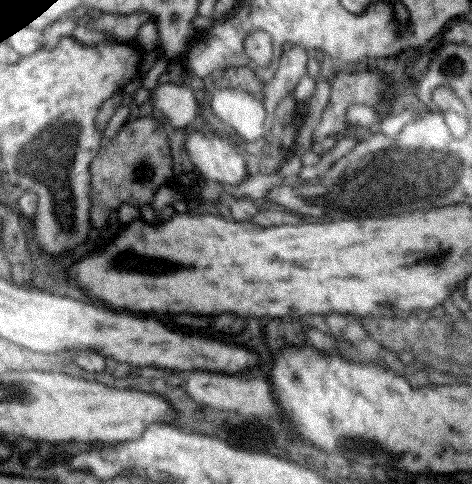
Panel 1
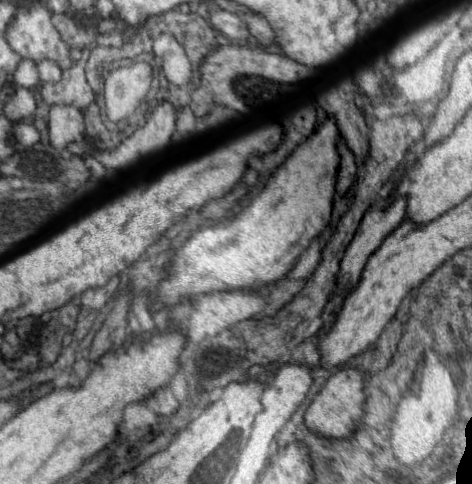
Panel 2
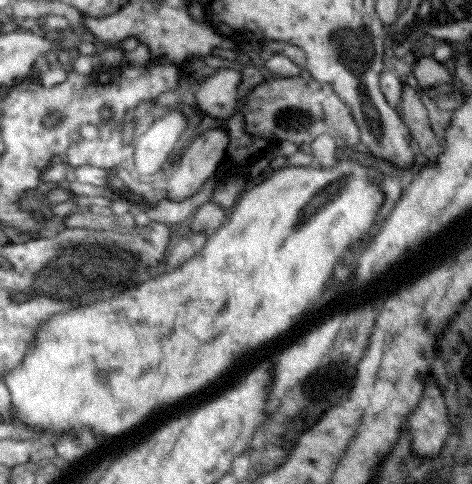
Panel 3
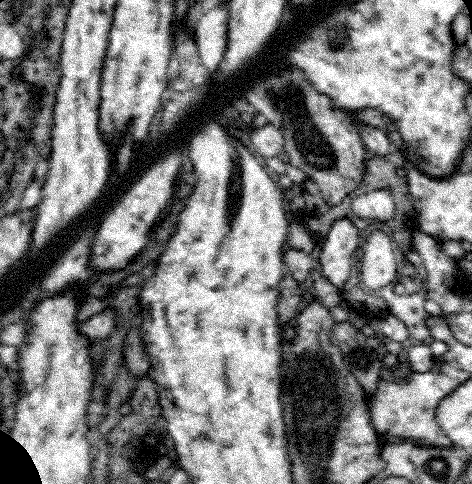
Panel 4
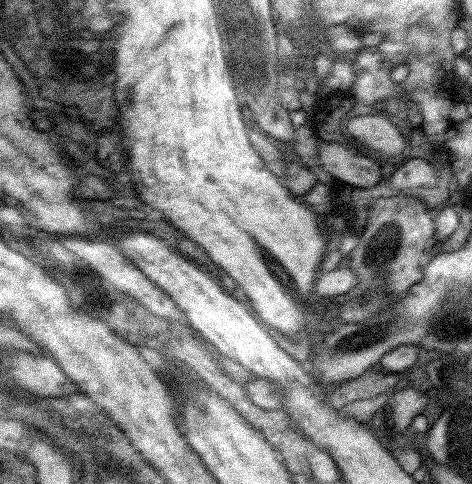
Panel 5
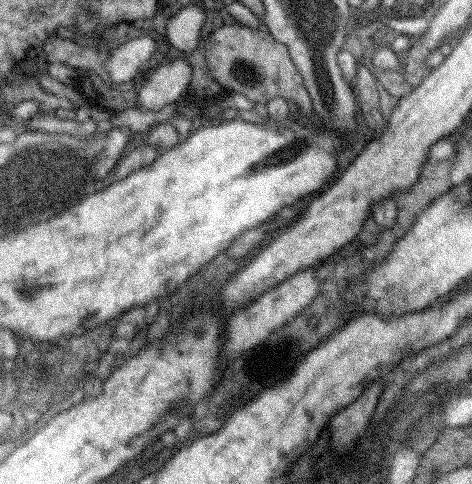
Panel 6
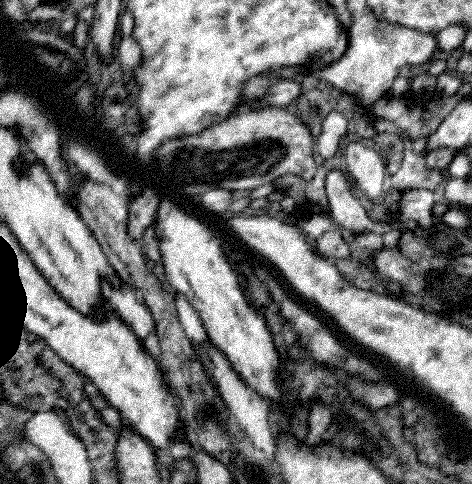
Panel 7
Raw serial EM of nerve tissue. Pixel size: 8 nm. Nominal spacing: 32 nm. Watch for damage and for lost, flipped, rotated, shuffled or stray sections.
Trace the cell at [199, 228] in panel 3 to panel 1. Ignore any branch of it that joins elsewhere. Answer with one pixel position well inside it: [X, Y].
[242, 210]

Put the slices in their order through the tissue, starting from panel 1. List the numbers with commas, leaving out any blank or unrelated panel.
1, 6, 3, 5, 4, 7, 2

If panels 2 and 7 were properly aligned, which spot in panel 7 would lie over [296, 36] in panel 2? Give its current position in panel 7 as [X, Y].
[214, 94]

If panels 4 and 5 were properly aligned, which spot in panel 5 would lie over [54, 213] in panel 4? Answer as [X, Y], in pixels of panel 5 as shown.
[91, 376]

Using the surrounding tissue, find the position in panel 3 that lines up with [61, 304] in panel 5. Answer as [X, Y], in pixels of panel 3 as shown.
[348, 414]

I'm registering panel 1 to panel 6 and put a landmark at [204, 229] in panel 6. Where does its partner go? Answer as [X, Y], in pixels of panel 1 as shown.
[251, 291]

